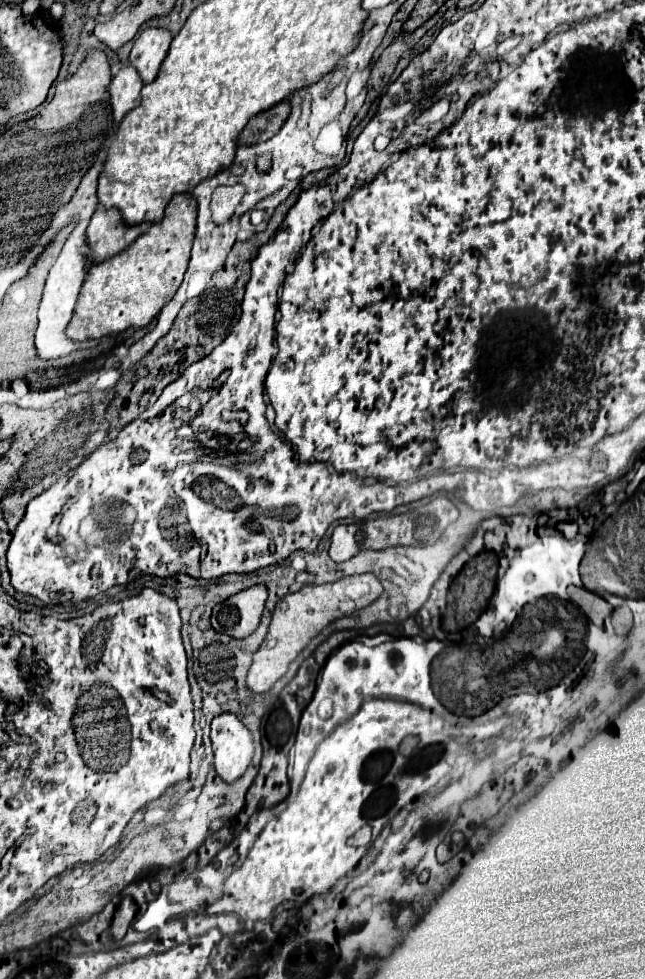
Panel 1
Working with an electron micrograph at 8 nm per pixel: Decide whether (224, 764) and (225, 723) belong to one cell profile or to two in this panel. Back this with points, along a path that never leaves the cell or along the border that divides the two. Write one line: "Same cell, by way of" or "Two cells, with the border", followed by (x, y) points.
Same cell, by way of (237, 737), (233, 728)

